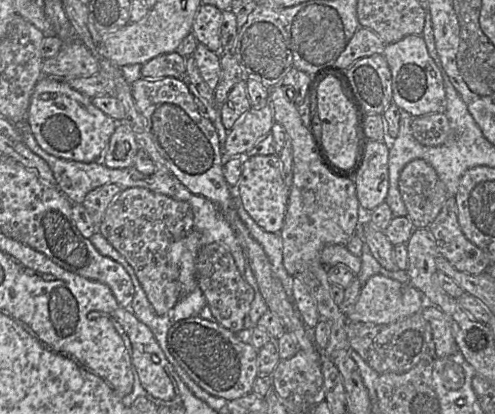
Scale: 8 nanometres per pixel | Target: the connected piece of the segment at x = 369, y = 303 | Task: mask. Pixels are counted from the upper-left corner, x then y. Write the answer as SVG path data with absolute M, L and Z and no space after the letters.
M383 275L370 277L362 286L357 301L344 311L350 322L359 321L373 324L390 324L407 316L420 313L427 305L427 298L417 288L403 284Z

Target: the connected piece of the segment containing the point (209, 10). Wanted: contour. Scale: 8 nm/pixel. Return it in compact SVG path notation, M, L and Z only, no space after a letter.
M201 4L192 25L192 33L199 43L213 52L222 53L219 31L222 22L222 10L214 5Z

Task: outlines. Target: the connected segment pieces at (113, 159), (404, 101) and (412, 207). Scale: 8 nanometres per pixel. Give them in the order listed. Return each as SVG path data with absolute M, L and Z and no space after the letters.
M119 122L112 134L107 148L102 153L102 159L97 163L110 168L133 167L135 155L140 149L131 128Z
M409 35L396 43L387 44L382 55L391 71L394 104L413 117L438 113L444 109L446 92L443 74L429 55L422 35Z
M415 159L402 169L399 192L407 216L415 229L428 227L448 198L447 190L436 171L426 161Z

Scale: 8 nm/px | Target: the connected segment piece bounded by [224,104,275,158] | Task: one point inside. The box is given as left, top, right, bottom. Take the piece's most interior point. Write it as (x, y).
(252, 126)

